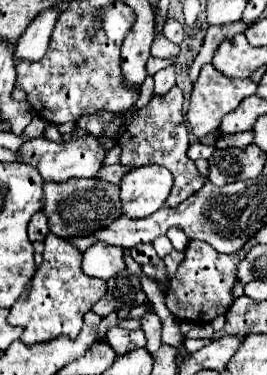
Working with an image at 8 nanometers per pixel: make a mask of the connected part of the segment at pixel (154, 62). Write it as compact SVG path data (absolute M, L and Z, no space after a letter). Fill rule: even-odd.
M151 56L146 63L146 71L148 76L154 76L160 69L169 65L174 65L177 58L172 57L170 59L161 59Z

